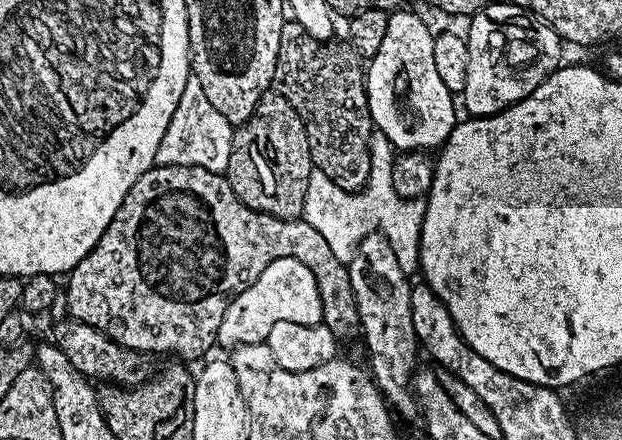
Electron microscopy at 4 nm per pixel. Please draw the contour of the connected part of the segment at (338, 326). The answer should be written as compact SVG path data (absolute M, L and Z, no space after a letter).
M154 164L153 168L148 169L143 175L139 175L139 179L131 187L131 191L127 191L123 203L119 203L119 211L115 211L111 223L107 223L107 231L103 231L99 243L95 243L92 251L68 274L69 286L66 289L64 286L63 301L65 297L65 305L69 308L67 310L68 316L95 327L100 333L107 335L112 341L123 347L134 349L146 355L174 353L177 356L174 358L180 359L182 362L190 363L189 361L197 360L200 362L206 356L204 353L217 345L219 323L223 323L223 315L227 311L227 307L243 290L251 287L251 283L255 283L255 279L259 279L259 275L263 275L263 271L271 262L284 257L299 259L299 263L303 263L303 267L307 267L311 271L311 275L315 275L319 287L323 323L329 328L331 335L335 335L338 342L341 343L355 339L357 341L362 336L362 329L359 311L356 310L355 295L352 294L351 279L348 277L349 266L346 262L335 259L335 254L332 253L327 239L323 239L323 235L319 235L319 231L315 231L315 227L311 227L311 223L307 223L303 219L285 221L281 217L272 217L247 207L235 195L235 191L231 191L228 176L212 173L203 167L195 167L194 165Z

